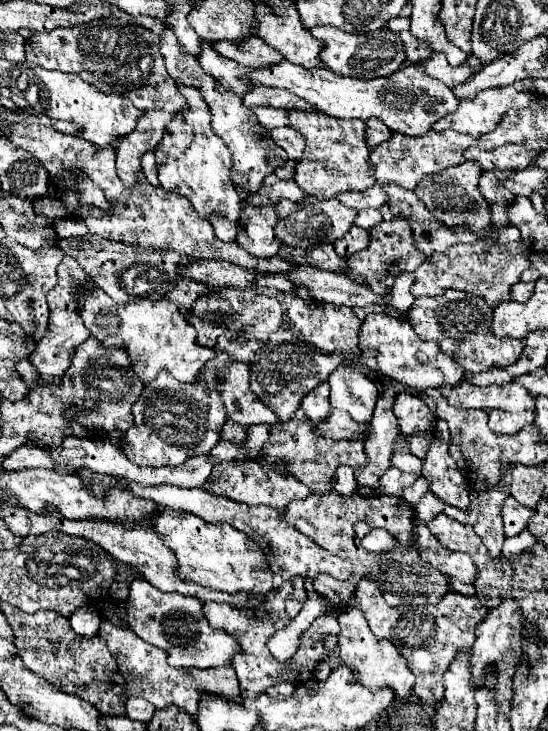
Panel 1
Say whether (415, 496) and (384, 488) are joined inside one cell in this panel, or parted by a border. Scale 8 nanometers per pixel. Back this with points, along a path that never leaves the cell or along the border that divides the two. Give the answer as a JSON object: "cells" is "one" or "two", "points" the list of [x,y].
{"cells":"two","points":[[401,497],[403,491],[408,486],[411,486],[415,482],[415,479],[418,479],[419,477]]}

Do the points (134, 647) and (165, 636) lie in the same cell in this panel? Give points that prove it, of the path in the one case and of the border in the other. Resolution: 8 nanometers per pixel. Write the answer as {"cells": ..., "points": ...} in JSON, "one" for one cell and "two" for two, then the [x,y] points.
{"cells":"two","points":[[129,627],[142,640],[165,650],[169,654],[170,666],[174,668],[188,669],[194,667],[202,669],[231,665]]}

